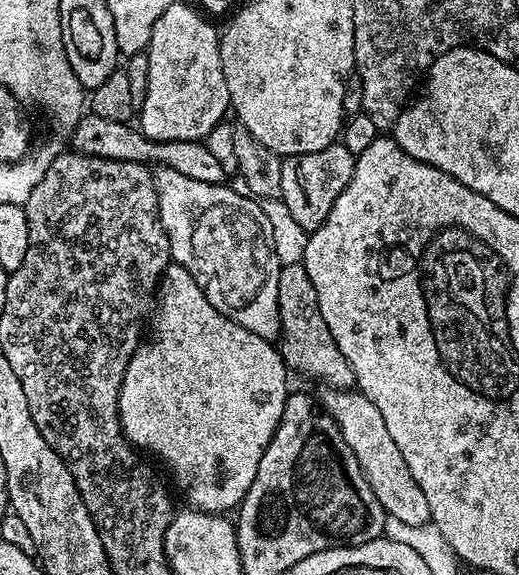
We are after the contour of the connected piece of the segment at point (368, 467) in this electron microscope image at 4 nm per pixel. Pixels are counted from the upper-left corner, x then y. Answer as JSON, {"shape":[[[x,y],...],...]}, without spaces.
{"shape":[[[327,387],[325,391],[320,396],[321,407],[336,422],[340,434],[344,434],[344,442],[348,442],[352,454],[356,454],[356,462],[360,462],[360,470],[366,475],[372,494],[376,494],[387,516],[400,518],[400,522],[411,526],[431,523],[424,493],[420,486],[416,486],[416,478],[412,478],[412,470],[408,470],[408,462],[404,462],[404,454],[400,454],[392,434],[388,434],[380,410],[376,410],[376,406],[372,406],[372,402],[357,390]]]}

